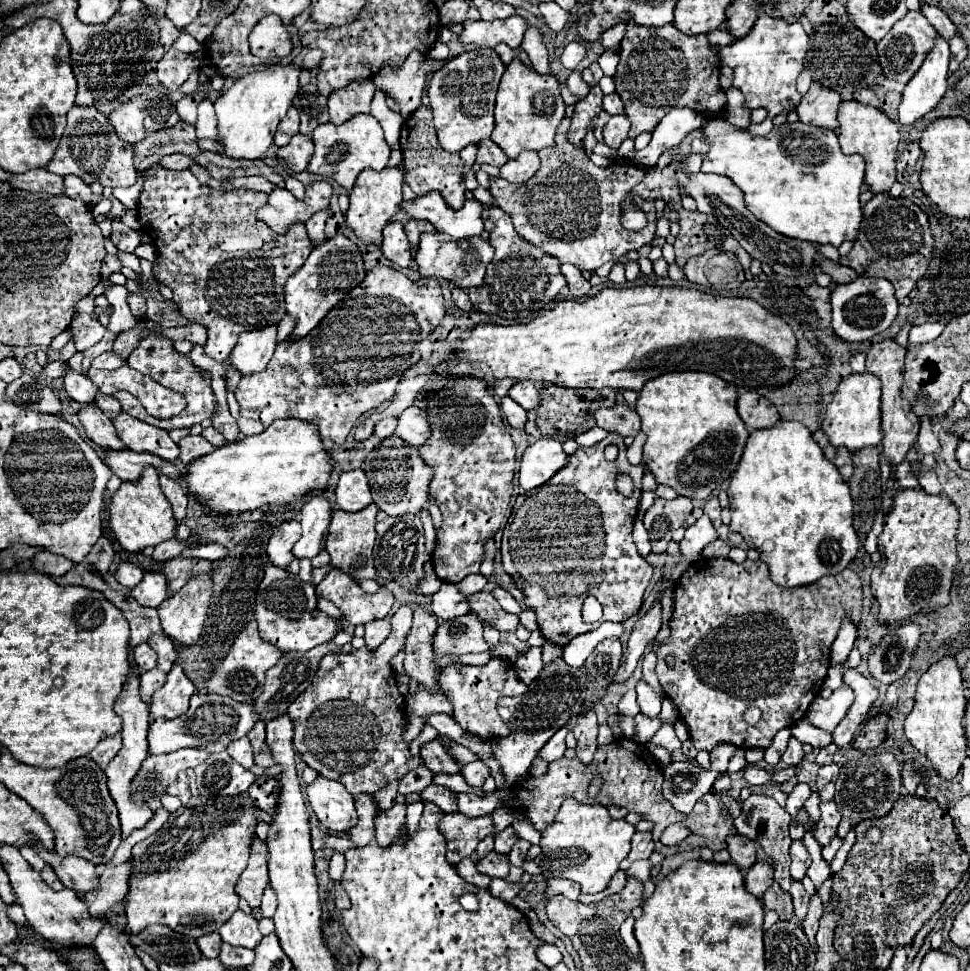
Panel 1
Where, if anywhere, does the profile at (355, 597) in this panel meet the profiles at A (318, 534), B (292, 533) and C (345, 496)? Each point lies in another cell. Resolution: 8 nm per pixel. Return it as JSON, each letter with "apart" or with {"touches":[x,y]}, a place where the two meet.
{"A":"apart","B":"apart","C":"apart"}

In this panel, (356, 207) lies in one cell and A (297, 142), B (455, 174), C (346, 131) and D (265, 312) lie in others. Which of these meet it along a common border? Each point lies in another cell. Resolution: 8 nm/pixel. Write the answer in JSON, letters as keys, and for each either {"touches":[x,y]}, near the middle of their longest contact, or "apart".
{"A":"apart","B":{"touches":[405,173]},"C":{"touches":[363,170]},"D":"apart"}

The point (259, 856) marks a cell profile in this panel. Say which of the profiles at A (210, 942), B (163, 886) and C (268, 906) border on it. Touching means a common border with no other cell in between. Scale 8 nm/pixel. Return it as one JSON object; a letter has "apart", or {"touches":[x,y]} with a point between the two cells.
{"A":"apart","B":{"touches":[243,870]},"C":{"touches":[262,895]}}

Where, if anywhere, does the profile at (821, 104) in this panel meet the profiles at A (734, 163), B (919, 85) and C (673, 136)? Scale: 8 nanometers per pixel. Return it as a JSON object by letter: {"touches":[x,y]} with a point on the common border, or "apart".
{"A":{"touches":[817,126]},"B":"apart","C":"apart"}

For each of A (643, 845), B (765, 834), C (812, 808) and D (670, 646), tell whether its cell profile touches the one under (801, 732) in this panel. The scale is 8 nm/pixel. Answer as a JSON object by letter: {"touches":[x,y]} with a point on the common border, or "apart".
{"A":"apart","B":"apart","C":"apart","D":{"touches":[796,722]}}

